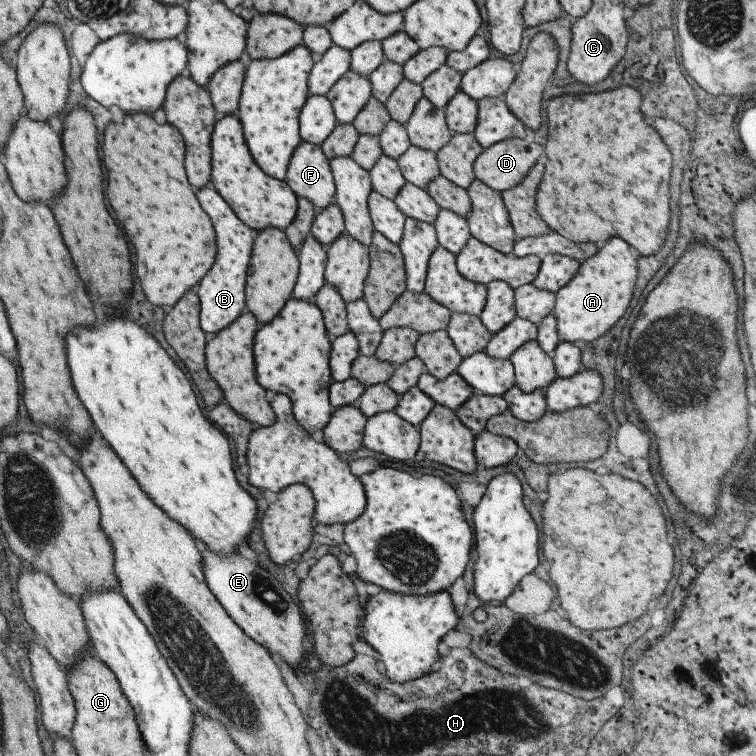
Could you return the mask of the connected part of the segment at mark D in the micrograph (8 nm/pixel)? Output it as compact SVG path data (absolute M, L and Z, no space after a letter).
M506 139L482 151L474 163L475 178L501 193L517 184L544 154L538 142Z

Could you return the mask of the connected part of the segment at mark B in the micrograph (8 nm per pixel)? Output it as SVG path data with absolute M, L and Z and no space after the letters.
M212 185L210 188L200 188L196 192L196 198L202 204L204 212L212 219L217 238L217 253L214 264L196 286L201 302L199 321L202 330L211 337L232 324L247 308L245 284L257 232L236 216L236 213L226 204L226 201L215 191Z

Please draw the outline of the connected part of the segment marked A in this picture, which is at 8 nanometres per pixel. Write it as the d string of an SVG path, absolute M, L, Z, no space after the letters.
M610 238L598 252L579 265L577 275L555 293L553 313L561 340L592 342L608 332L630 308L636 288L637 259L622 238Z

